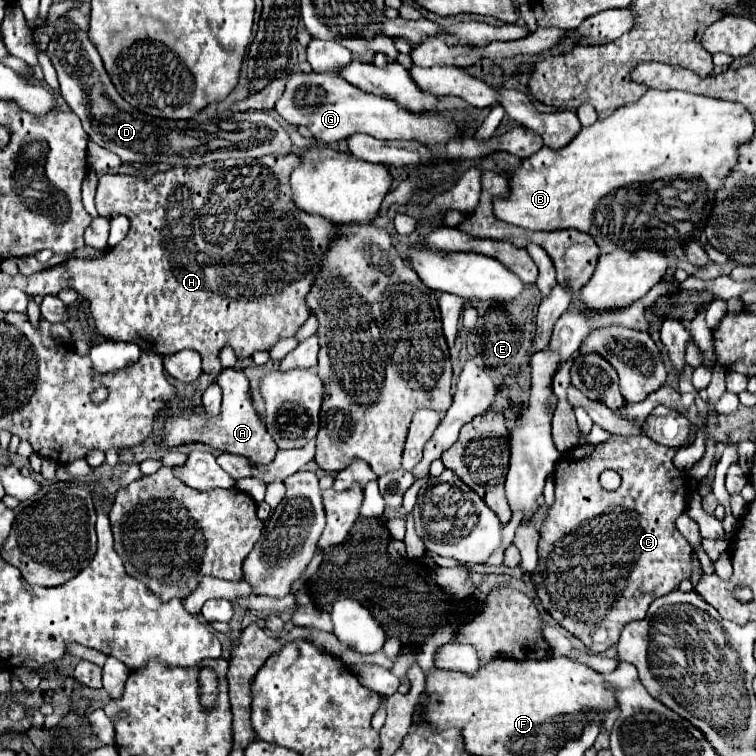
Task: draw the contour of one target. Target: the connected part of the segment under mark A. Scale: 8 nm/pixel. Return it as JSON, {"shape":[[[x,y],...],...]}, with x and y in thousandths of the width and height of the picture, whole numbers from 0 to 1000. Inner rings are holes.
{"shape":[[[296,487],[288,497],[288,508],[294,513],[291,556],[257,556],[254,545],[241,545],[241,556],[238,556],[238,550],[233,550],[220,558],[217,590],[235,590],[243,585],[270,585],[286,595],[296,595],[304,601],[320,601],[333,614],[357,611],[362,606],[362,601],[368,598],[368,590],[362,587],[360,577],[352,571],[349,556],[339,548],[339,542],[331,534],[328,500],[323,497],[320,489]]]}

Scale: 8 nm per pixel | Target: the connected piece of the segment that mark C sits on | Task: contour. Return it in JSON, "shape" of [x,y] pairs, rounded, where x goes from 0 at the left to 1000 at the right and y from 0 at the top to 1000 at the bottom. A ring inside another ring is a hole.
{"shape":[[[807,574],[802,585],[772,587],[746,598],[735,614],[734,661],[714,701],[712,754],[704,770],[720,807],[786,865],[812,854],[823,831],[836,820],[849,820],[868,791],[894,780],[902,767],[915,765],[918,730],[892,693],[905,680],[913,656],[913,630],[889,614],[894,598],[897,593],[881,593],[854,574]],[[802,619],[823,630],[815,651],[802,651],[791,640],[791,630]]]}

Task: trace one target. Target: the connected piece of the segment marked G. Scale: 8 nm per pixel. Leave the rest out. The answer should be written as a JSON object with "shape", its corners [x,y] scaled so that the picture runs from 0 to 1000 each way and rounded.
{"shape":[[[392,95],[384,101],[373,130],[365,135],[365,148],[386,167],[405,167],[423,188],[447,188],[466,177],[489,177],[503,185],[556,185],[563,190],[585,190],[606,180],[606,167],[585,153],[553,153],[529,143],[513,130],[484,124],[444,98]]]}

